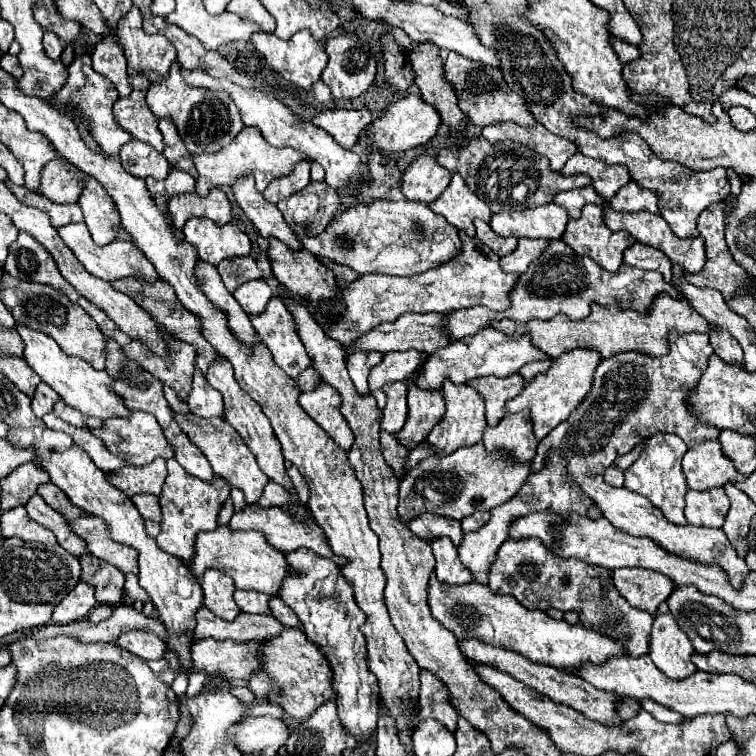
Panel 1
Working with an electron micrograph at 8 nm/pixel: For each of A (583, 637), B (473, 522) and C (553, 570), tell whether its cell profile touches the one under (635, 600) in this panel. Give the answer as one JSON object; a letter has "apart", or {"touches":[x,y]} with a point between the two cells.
{"A":"apart","B":"apart","C":{"touches":[625,599]}}

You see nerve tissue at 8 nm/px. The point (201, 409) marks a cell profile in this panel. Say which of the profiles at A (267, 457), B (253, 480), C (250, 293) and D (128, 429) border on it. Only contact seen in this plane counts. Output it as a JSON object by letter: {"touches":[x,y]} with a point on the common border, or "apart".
{"A":{"touches":[219,392]},"B":{"touches":[205,418]},"C":"apart","D":"apart"}

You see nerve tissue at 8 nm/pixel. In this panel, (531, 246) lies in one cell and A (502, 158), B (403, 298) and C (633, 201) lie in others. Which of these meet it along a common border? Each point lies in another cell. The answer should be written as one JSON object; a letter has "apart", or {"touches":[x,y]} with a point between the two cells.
{"A":"apart","B":{"touches":[503,270]},"C":"apart"}

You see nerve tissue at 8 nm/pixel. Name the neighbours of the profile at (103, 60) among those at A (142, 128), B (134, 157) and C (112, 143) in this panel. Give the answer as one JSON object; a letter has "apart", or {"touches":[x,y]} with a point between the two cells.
{"A":{"touches":[131,90]},"B":"apart","C":{"touches":[104,76]}}

